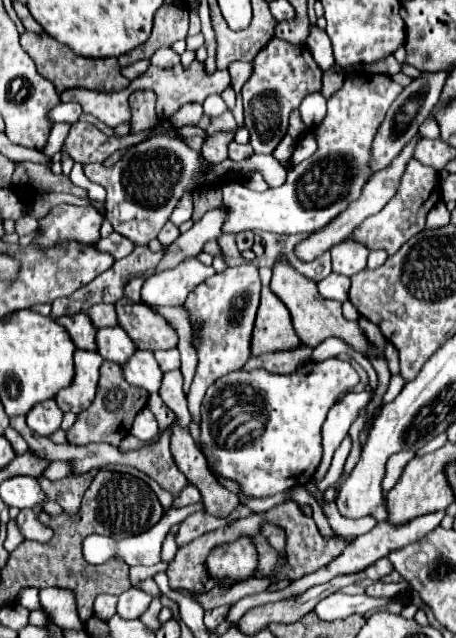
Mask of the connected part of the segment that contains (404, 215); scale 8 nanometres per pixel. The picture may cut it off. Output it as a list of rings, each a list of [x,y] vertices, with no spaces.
[[[410,159],[406,165],[406,171],[400,179],[400,187],[396,195],[386,203],[384,209],[380,209],[376,215],[366,217],[354,231],[352,239],[358,243],[364,243],[368,251],[384,249],[388,255],[394,255],[402,243],[406,243],[414,233],[420,233],[426,223],[428,211],[440,201],[440,175],[434,167],[422,165],[418,159]]]

